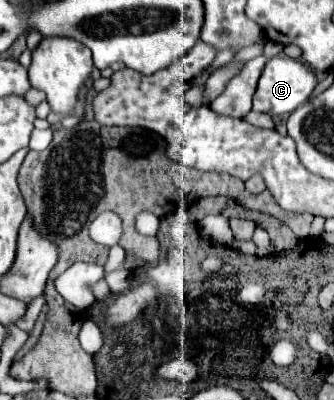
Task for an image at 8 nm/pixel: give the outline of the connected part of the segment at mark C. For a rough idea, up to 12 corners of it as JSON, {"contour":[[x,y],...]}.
{"contour":[[271,58],[253,110],[291,114],[317,82],[301,60]]}

